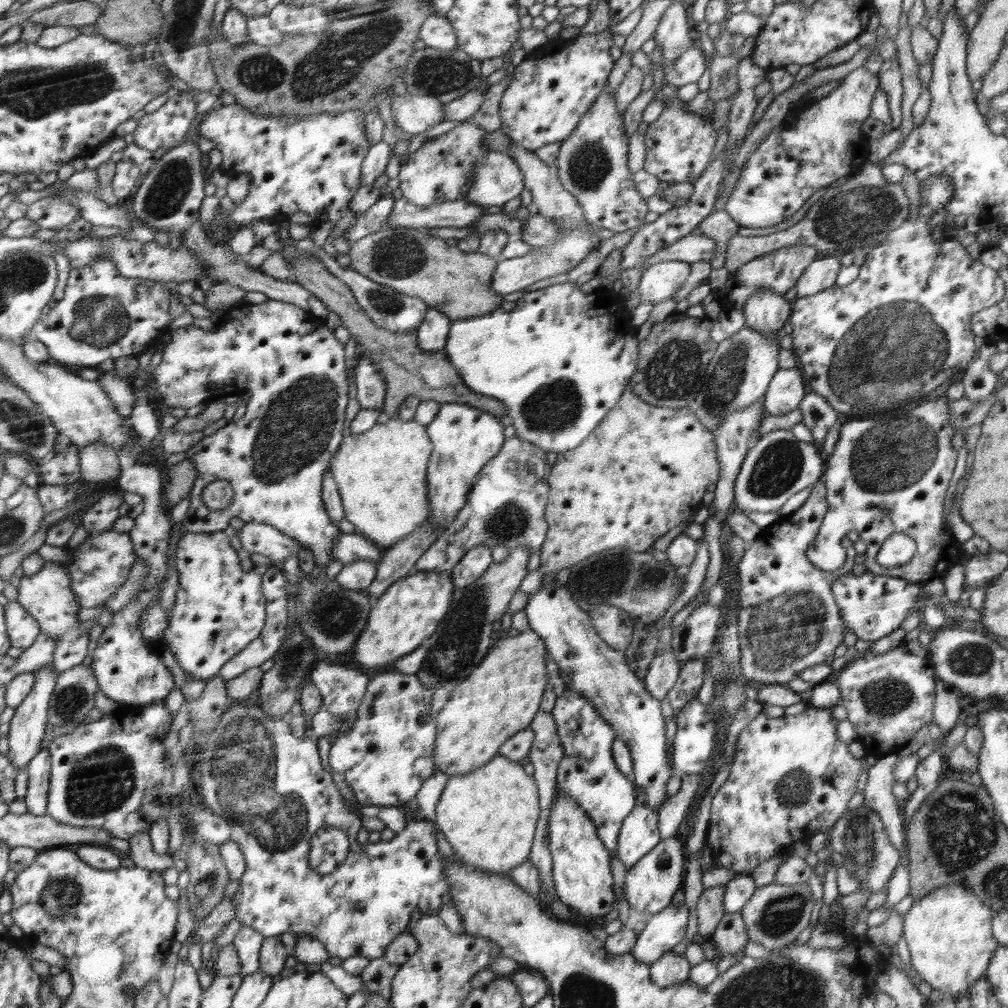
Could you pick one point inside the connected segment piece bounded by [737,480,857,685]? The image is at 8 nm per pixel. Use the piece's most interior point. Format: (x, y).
(789, 621)

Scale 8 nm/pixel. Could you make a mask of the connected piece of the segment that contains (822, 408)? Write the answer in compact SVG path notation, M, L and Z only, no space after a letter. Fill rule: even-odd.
M814 391L806 394L798 409L802 413L802 423L811 430L814 441L823 442L828 429L843 419L823 396Z

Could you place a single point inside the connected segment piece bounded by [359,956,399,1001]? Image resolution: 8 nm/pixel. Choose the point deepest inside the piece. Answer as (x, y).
(378, 976)

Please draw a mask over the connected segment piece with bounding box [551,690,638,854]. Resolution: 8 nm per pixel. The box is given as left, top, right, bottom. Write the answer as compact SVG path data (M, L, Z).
M564 690L555 700L551 715L564 752L557 770L558 791L566 791L579 802L599 827L599 838L616 854L619 844L619 830L623 821L635 808L638 794L630 776L619 770L614 757L615 730L607 726L607 720L594 710L594 706L580 698L572 690Z

